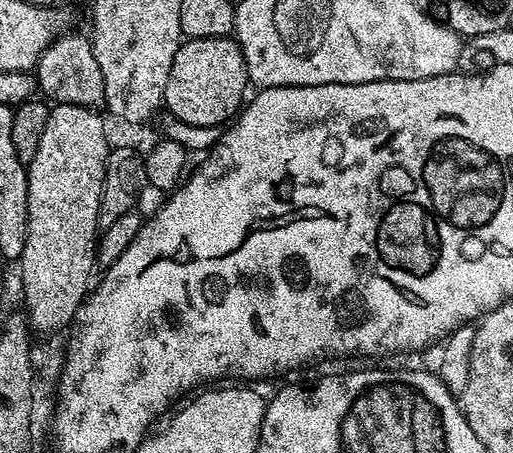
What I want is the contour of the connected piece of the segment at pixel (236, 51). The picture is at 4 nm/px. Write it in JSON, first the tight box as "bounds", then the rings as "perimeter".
{"bounds":[163,38,250,126],"perimeter":[[[186,38],[175,53],[163,107],[170,116],[189,125],[222,126],[240,112],[243,89],[247,86],[250,86],[247,65],[236,38]]]}

